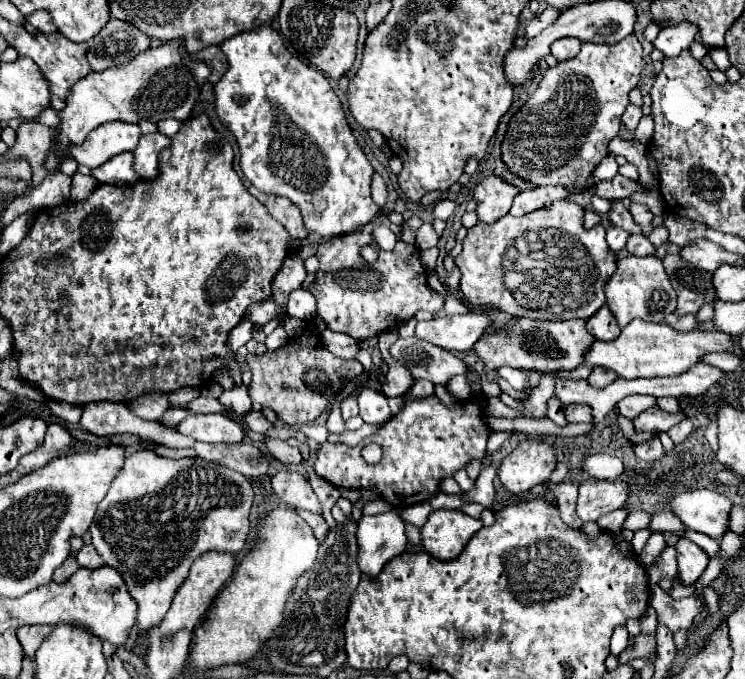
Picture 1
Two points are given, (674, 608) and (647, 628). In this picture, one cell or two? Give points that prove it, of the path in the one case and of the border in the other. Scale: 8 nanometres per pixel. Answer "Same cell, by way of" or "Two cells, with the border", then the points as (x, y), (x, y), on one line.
Two cells, with the border (649, 605), (656, 609), (659, 622)

